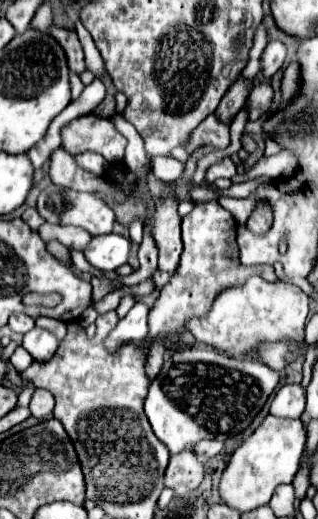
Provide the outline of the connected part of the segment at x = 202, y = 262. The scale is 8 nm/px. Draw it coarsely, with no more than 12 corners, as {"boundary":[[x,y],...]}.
{"boundary":[[218,199],[182,217],[184,251],[148,315],[166,337],[214,297],[272,265],[238,261],[236,221]]}

